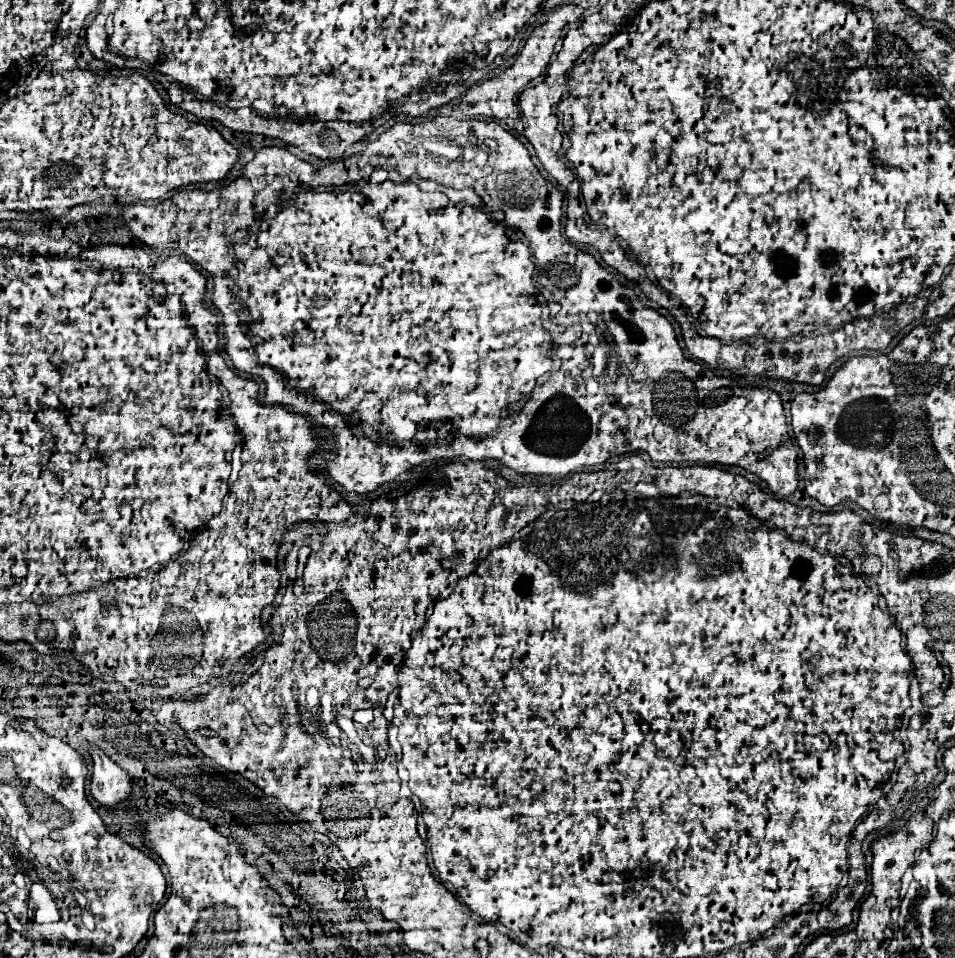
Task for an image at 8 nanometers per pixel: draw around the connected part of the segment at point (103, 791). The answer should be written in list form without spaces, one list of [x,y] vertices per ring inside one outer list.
[[[92,748],[90,756],[94,762],[90,784],[92,796],[106,808],[114,808],[120,802],[126,802],[132,794],[132,780],[128,774],[98,748]]]

